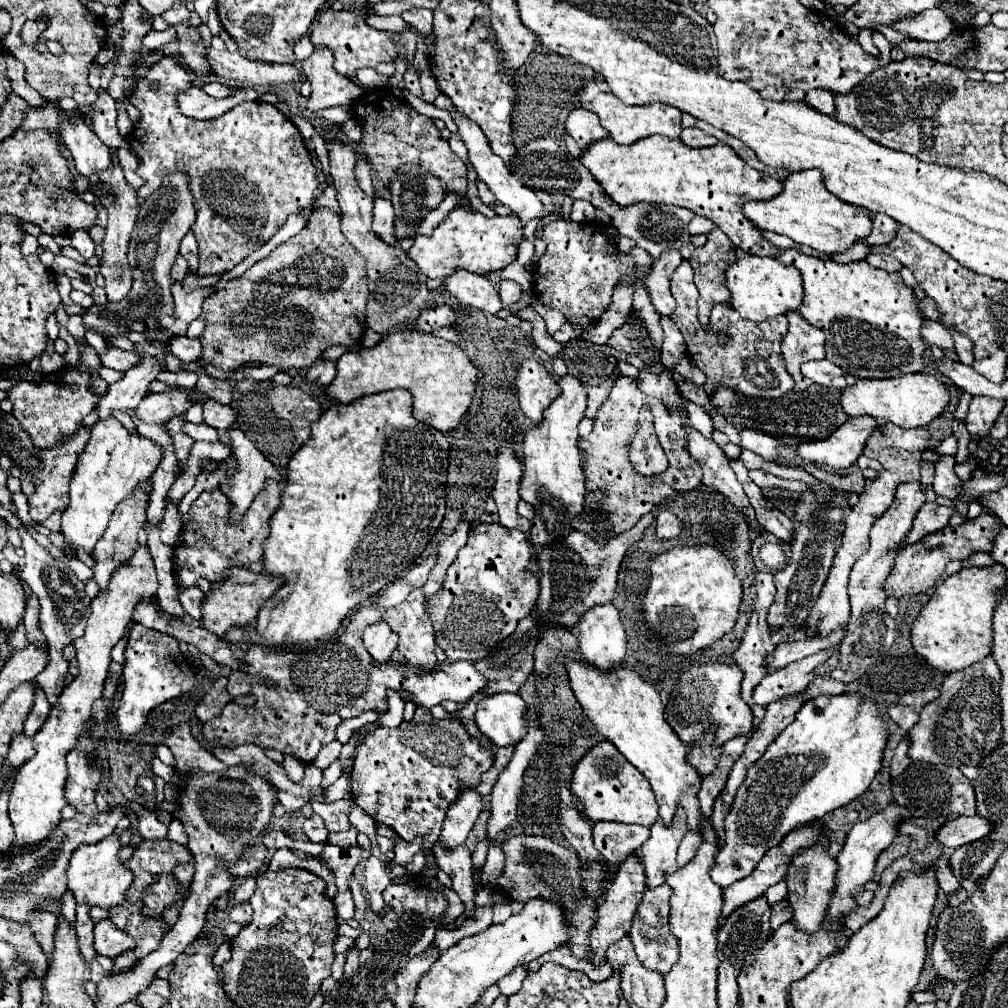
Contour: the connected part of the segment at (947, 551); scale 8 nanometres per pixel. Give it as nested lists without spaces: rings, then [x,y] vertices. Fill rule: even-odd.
[[[985,510],[981,516],[977,516],[975,520],[967,520],[957,528],[945,526],[933,534],[927,534],[923,540],[919,540],[917,544],[909,544],[905,546],[905,550],[901,550],[895,558],[895,566],[889,574],[889,578],[885,580],[885,592],[895,594],[895,596],[905,596],[905,594],[921,594],[927,592],[929,588],[935,586],[935,582],[943,576],[945,566],[949,560],[963,560],[975,552],[991,552],[993,548],[993,540],[997,536],[997,532],[1001,530],[1001,522],[995,514],[991,514],[989,510]]]

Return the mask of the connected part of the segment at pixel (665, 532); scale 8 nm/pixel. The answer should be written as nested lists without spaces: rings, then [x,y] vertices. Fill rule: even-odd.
[[[661,508],[659,514],[655,516],[655,530],[657,530],[657,536],[663,540],[675,538],[681,532],[681,520],[675,514],[671,514],[669,510]]]

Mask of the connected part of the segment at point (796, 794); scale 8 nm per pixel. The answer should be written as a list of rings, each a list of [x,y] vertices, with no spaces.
[[[859,694],[819,696],[819,698],[815,698],[815,700],[805,702],[805,704],[801,706],[801,710],[797,712],[795,720],[775,738],[775,742],[765,750],[765,754],[749,768],[749,772],[747,772],[743,784],[739,786],[739,790],[737,790],[737,794],[735,794],[735,800],[733,800],[733,804],[731,804],[727,816],[725,816],[725,844],[723,844],[723,848],[719,850],[717,858],[715,858],[715,866],[711,868],[711,878],[713,878],[713,882],[717,882],[721,888],[727,888],[727,886],[731,886],[733,882],[737,882],[737,880],[749,876],[749,874],[755,870],[757,862],[763,858],[763,854],[765,854],[769,848],[777,846],[777,844],[783,840],[783,836],[785,836],[787,832],[791,832],[791,830],[795,830],[795,828],[799,828],[799,826],[805,826],[805,824],[809,824],[809,822],[813,822],[813,820],[819,820],[819,818],[823,818],[825,814],[837,810],[837,808],[849,804],[851,800],[855,800],[857,796],[861,796],[861,794],[871,786],[871,780],[875,778],[875,774],[877,774],[879,768],[881,768],[881,758],[883,758],[883,748],[885,748],[885,742],[887,742],[887,734],[889,734],[889,732],[887,732],[887,726],[885,726],[885,722],[881,720],[881,714],[879,714],[879,710],[875,708],[875,704],[865,702]]]

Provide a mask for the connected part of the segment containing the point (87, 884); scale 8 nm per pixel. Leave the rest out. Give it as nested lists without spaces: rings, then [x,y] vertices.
[[[109,836],[109,838],[103,838],[97,844],[79,846],[73,852],[71,862],[69,862],[69,868],[67,868],[67,888],[73,894],[77,906],[87,906],[87,908],[99,906],[103,910],[111,910],[111,908],[123,904],[125,892],[131,886],[133,876],[117,860],[119,848],[121,848],[119,838],[117,836]]]

